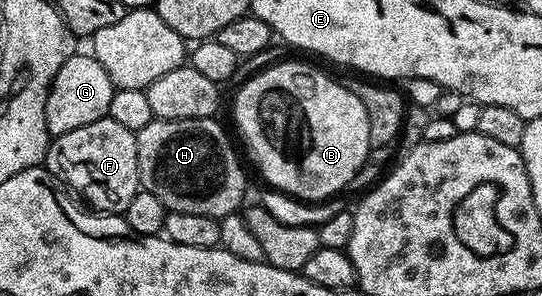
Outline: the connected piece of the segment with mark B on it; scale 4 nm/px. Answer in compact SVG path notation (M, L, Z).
M274 63L271 67L263 69L259 75L254 75L238 91L238 96L234 99L234 123L238 126L240 134L246 138L246 147L250 150L250 155L254 158L254 163L258 166L258 171L267 179L271 188L280 192L285 192L301 201L326 201L337 196L338 191L342 191L358 174L362 171L362 166L366 163L366 158L372 152L370 141L370 126L368 125L368 113L360 101L360 97L353 90L350 91L342 83L337 83L330 75L325 75L322 71L317 71L314 67L309 67L306 63Z

